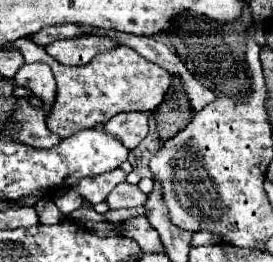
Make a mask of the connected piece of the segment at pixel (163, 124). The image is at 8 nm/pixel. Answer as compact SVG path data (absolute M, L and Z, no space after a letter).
M172 76L172 88L164 96L164 102L154 110L154 118L158 124L160 140L172 138L180 128L186 126L186 122L192 118L192 106L188 100L188 94L184 90L182 78Z

